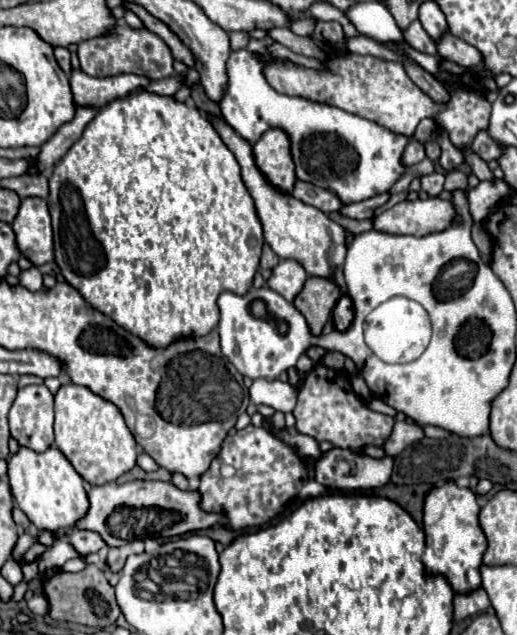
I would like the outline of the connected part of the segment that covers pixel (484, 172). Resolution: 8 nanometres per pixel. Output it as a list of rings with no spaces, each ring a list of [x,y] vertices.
[[[463,150],[465,152],[465,158],[467,158],[467,164],[471,166],[471,170],[473,170],[473,174],[483,182],[483,180],[487,180],[487,182],[493,182],[495,180],[495,176],[493,176],[493,172],[489,170],[489,166],[487,166],[487,162],[485,160],[481,160],[477,154],[473,154],[471,150]]]

